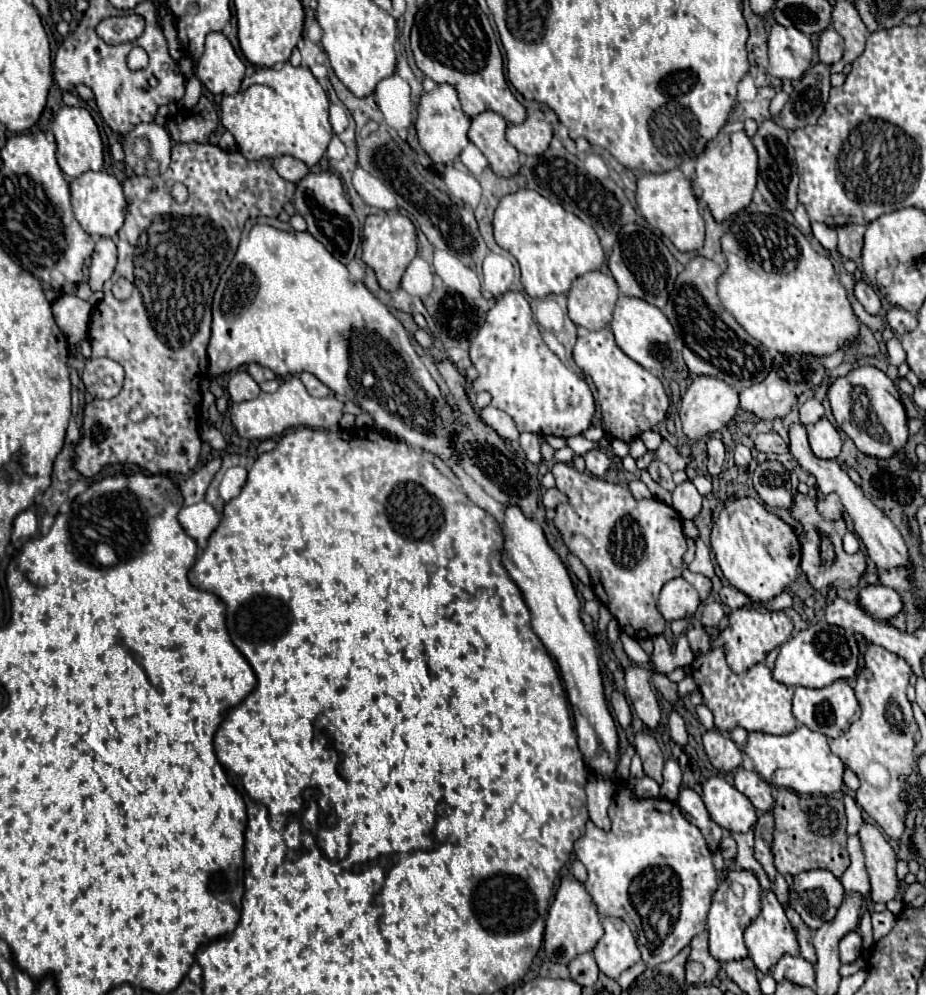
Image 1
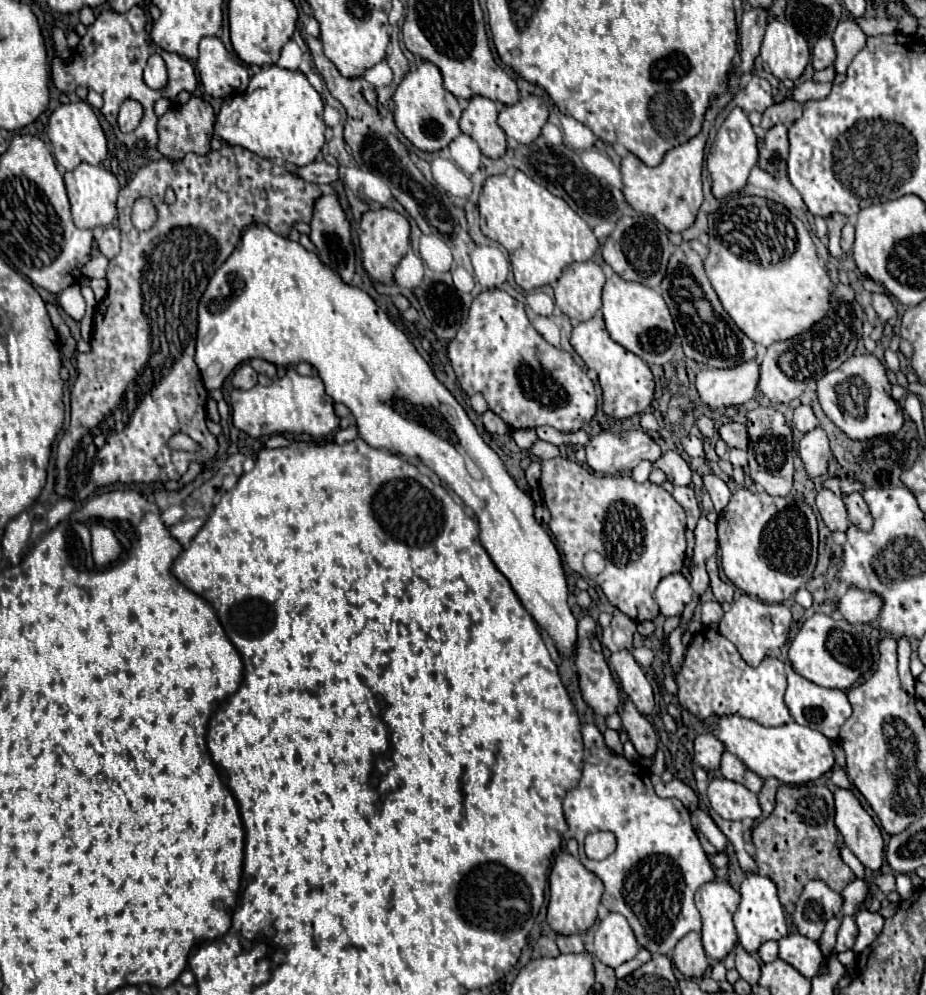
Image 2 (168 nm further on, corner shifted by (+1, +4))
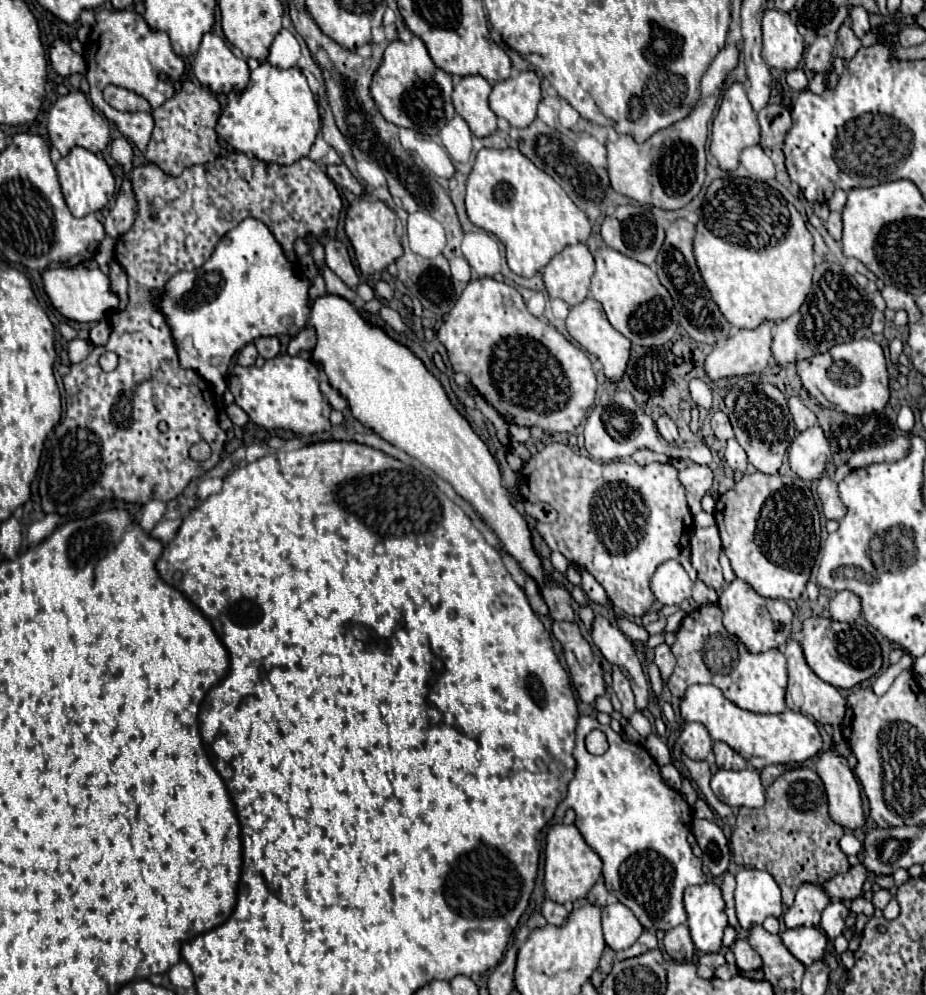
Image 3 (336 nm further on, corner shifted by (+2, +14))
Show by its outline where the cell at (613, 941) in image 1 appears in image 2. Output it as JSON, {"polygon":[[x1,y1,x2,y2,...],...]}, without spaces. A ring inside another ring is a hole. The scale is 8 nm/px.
{"polygon":[[610,912,594,934,594,956,610,966,618,968,620,964,632,960,638,954,640,946,632,934,628,920,622,914]]}

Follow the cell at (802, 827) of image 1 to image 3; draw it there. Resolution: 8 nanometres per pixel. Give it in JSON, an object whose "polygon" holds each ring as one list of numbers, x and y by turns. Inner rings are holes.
{"polygon":[[789,768,767,788,767,802,761,808,739,808,731,836,733,860,739,866,765,870,781,888,783,906,793,904,797,888,805,882,827,882,851,868,839,848,843,828,827,814,827,796,815,770]]}

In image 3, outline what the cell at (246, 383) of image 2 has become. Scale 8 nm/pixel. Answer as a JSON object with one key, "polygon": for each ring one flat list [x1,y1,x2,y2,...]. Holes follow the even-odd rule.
{"polygon":[[251,342,251,344,245,344,245,346,239,350,239,354,237,354,237,360,239,360,241,366,251,366,251,364,255,364,255,358,257,358,257,348,255,348,253,342]]}

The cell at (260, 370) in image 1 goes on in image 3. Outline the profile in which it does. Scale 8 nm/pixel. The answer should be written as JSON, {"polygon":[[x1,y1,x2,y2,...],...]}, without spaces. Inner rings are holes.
{"polygon":[[265,336,265,338,257,338,255,340,255,346,259,350,259,356,263,356,265,360,271,360,273,356,279,354,281,342,279,342,277,336]]}

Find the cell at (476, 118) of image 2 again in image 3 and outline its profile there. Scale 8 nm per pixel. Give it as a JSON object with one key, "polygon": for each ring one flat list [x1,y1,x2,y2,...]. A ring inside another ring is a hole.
{"polygon":[[461,76,453,88,455,112,479,138,497,130,497,116,487,104,491,84,483,76]]}

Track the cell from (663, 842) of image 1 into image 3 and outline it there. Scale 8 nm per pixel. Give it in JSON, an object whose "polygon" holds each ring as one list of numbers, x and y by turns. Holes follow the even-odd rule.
{"polygon":[[581,716,581,718,579,718,579,724,577,724,577,748,575,748,575,754,573,754,573,756,575,756,575,760,577,760,577,770,575,770,573,780,569,782,567,796,565,796,563,802,557,806,557,812,555,812,555,814,557,814,557,816,563,816,567,808,573,808,573,810,575,810,575,814,577,814,575,826,577,826,579,832,583,834,585,842,587,842,587,844,599,854,599,858,603,860,603,878,605,878,607,890,609,890,619,902,623,902,627,908,631,908,633,914,639,918,639,922,641,922,645,928,657,928,657,930,665,930,665,932,667,932,669,928,675,928,675,926,679,926,679,924,683,924,683,922,685,922,683,890,685,890,687,886,691,886,691,884,703,884,703,882,705,882,705,874,703,874,703,870,701,870,701,860,691,852,691,846,689,846,689,842,687,842,687,834,689,834,691,820,693,820,693,814,691,814,689,804,685,802,685,798,683,798,677,790,669,788,669,786,663,782,661,772,659,772,659,766,655,764,655,760,649,756,649,752,647,752,641,744,633,744,633,742,625,740,621,734,613,732,611,726,599,724,597,718,591,718,591,716],[593,728,599,728,599,730,607,736,607,742,609,742,607,752,601,754,601,756,593,756,593,754,589,754,587,748,585,748,585,736,587,736]]}

